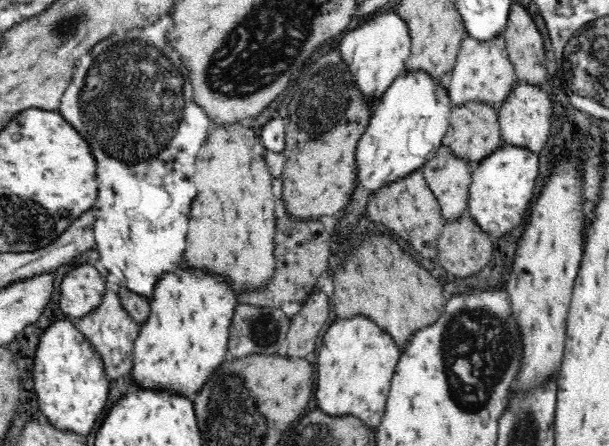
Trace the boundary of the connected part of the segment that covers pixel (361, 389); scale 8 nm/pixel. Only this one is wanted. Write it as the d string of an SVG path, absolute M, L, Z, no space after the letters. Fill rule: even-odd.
M357 313L337 317L327 328L317 350L317 402L331 416L357 416L376 430L385 414L391 380L402 349L393 335L382 329L369 315Z

